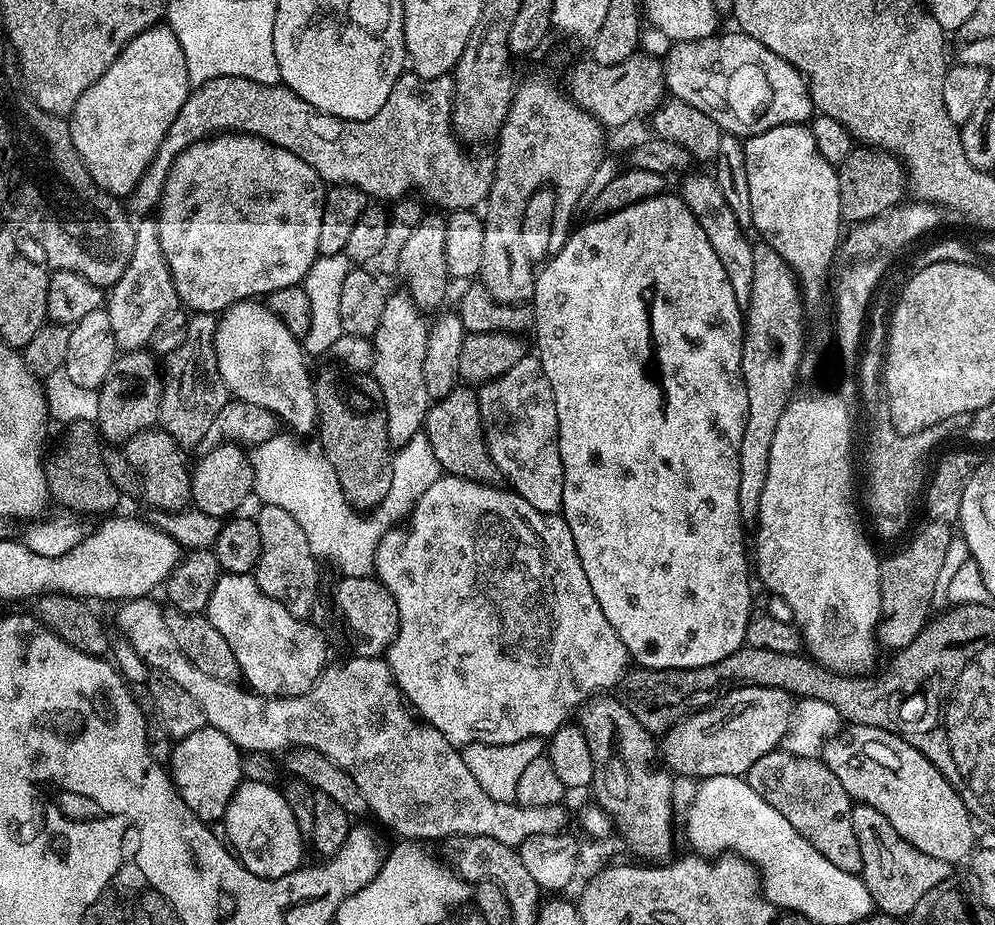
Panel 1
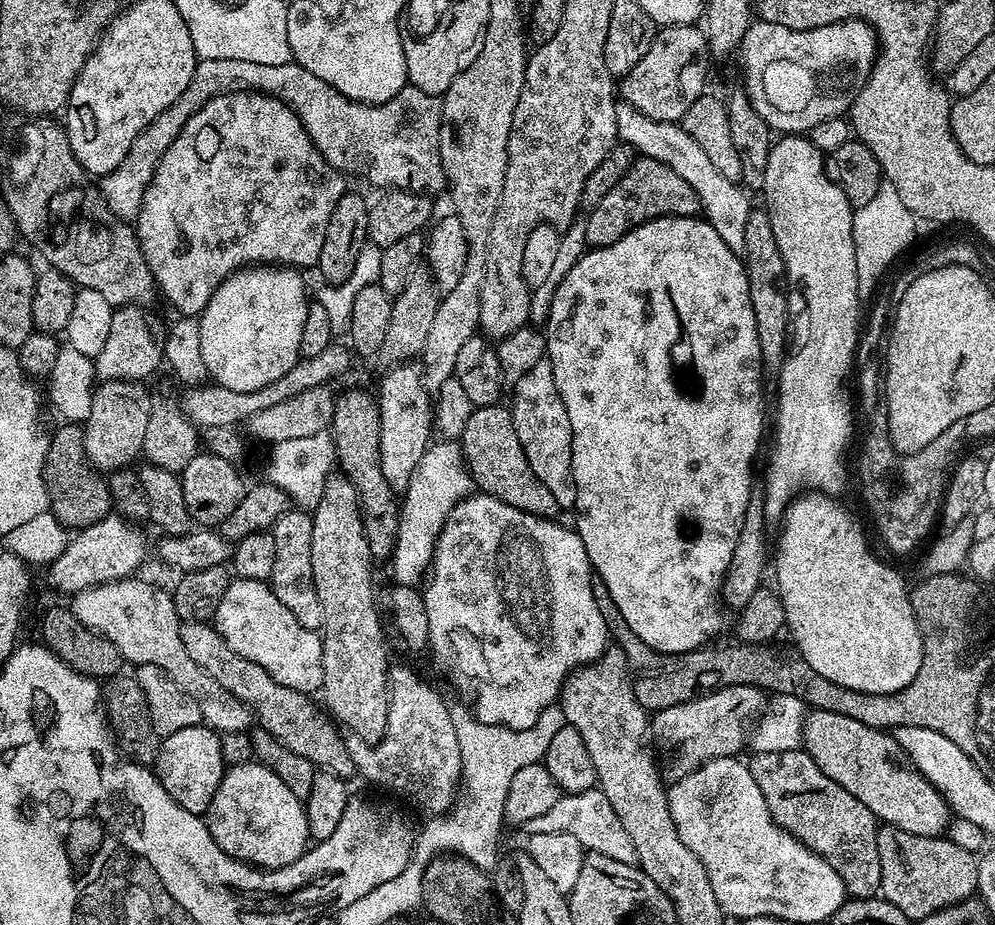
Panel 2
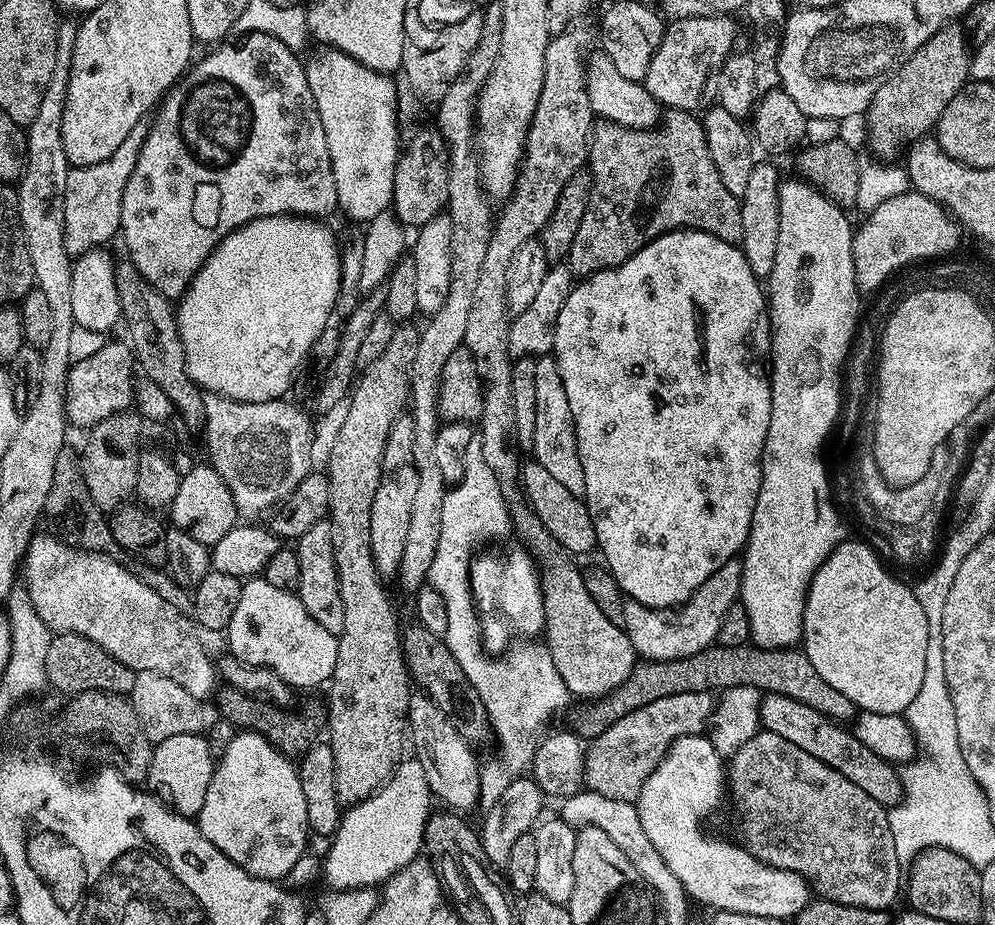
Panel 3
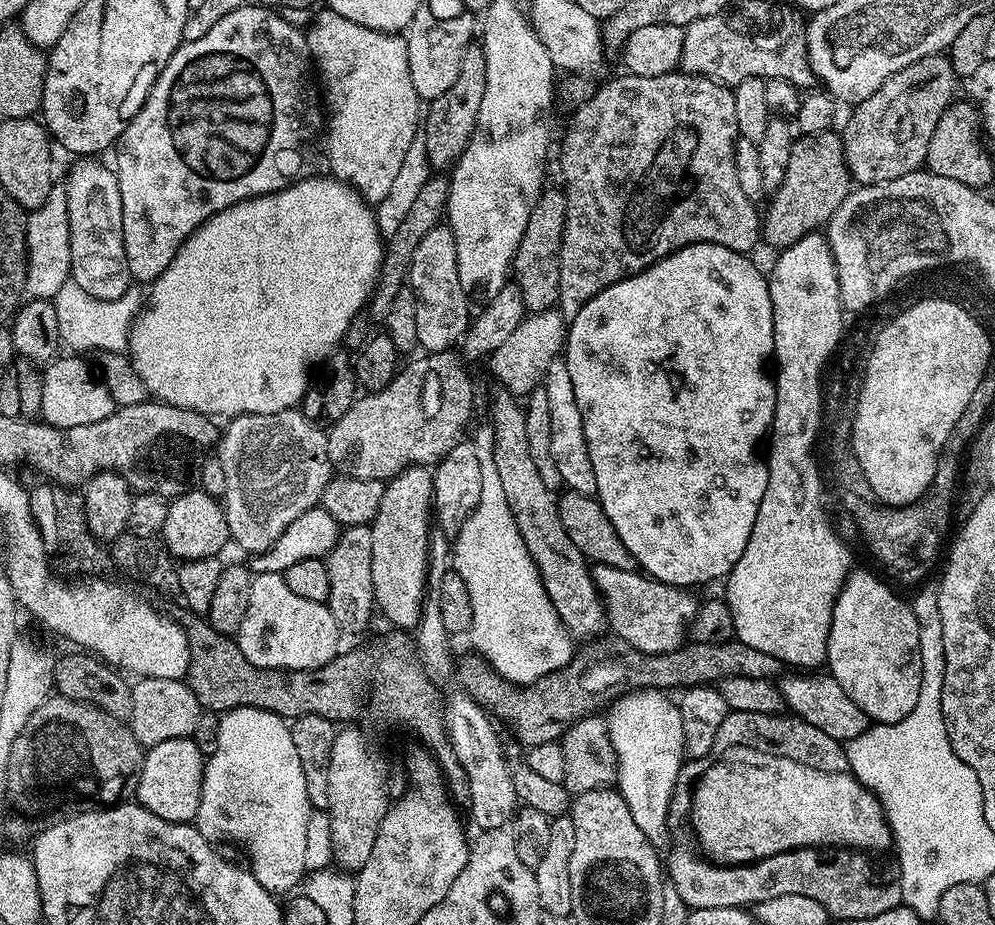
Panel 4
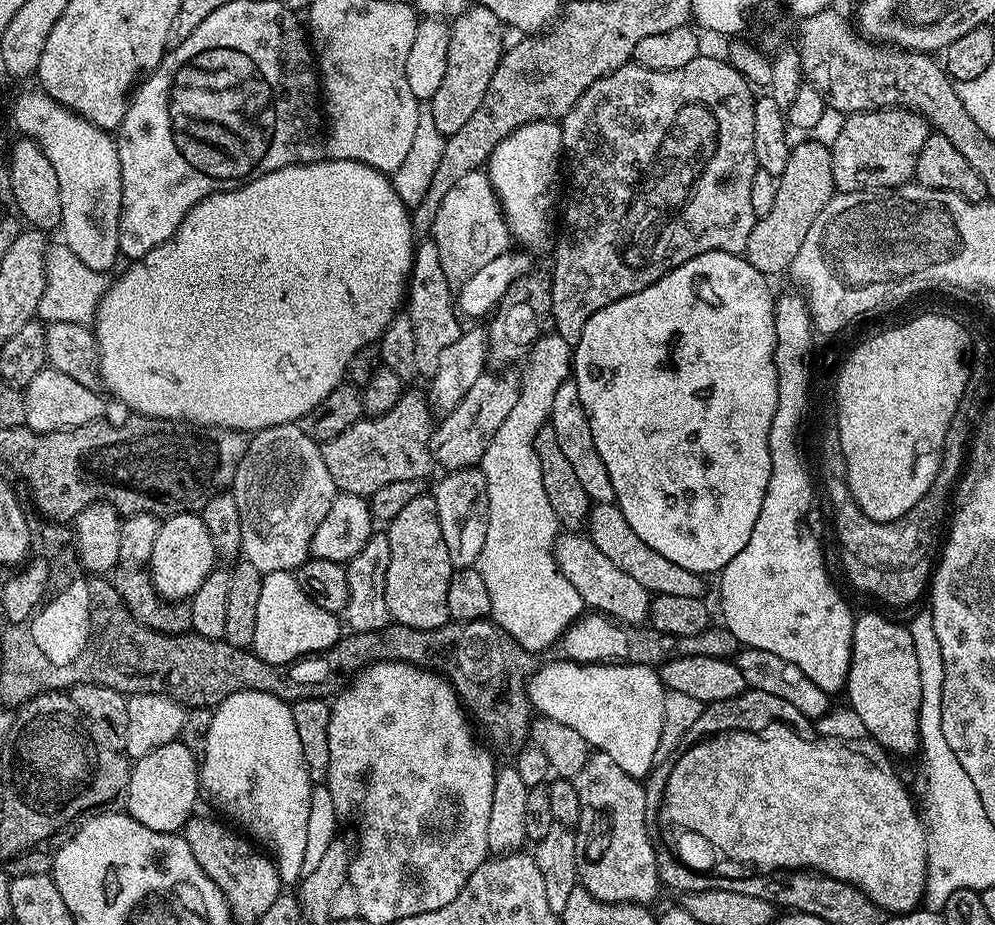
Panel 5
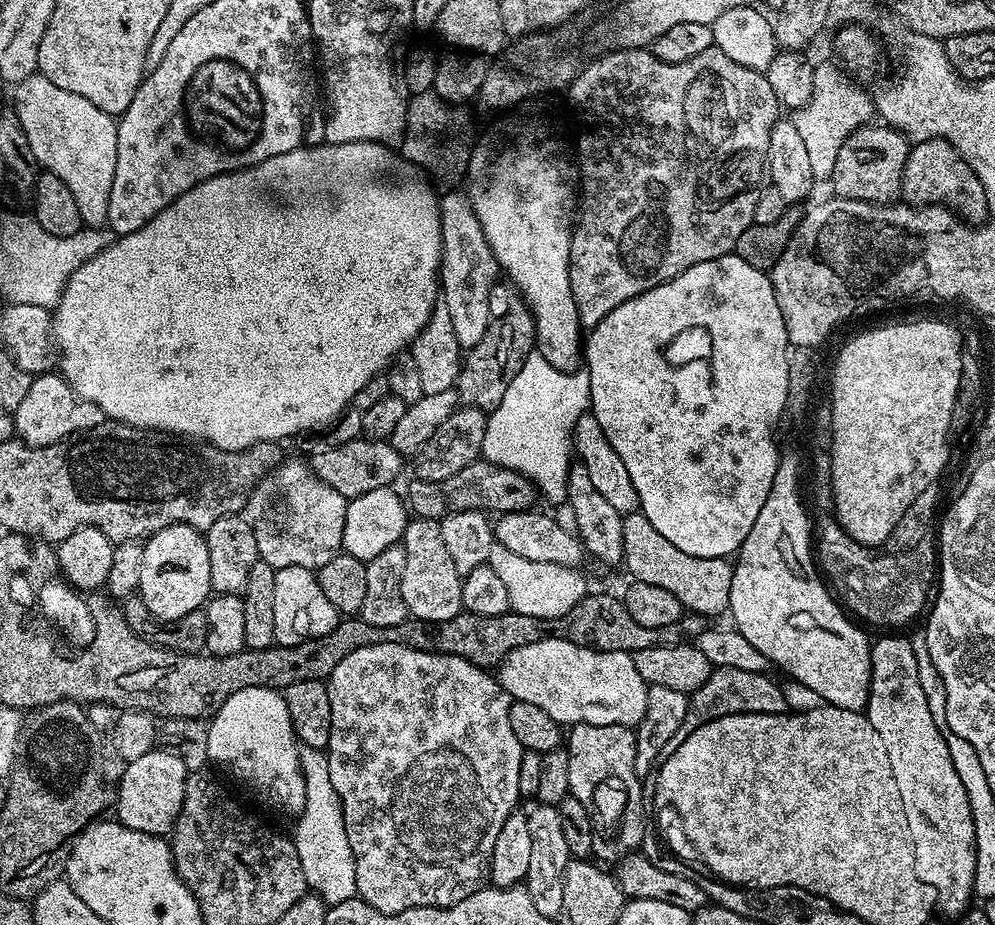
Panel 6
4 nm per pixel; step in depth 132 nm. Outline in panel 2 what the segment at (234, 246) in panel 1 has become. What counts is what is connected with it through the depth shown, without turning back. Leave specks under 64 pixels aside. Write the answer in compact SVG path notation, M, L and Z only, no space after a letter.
M257 90L225 92L222 96L213 96L188 119L186 126L182 126L178 138L174 138L166 154L162 154L154 170L154 178L150 178L150 186L146 186L140 213L136 215L134 221L140 249L146 258L146 266L150 266L150 274L159 295L161 292L177 308L177 313L199 317L210 302L214 290L218 290L220 283L245 266L254 266L259 262L277 262L279 265L295 266L300 270L315 269L320 263L322 242L326 242L326 222L330 222L330 214L334 214L334 206L338 206L338 198L342 198L346 191L346 185L340 175L342 175L341 169L333 166L316 149L310 134L302 126L298 114L283 100L277 100L276 97L267 96Z

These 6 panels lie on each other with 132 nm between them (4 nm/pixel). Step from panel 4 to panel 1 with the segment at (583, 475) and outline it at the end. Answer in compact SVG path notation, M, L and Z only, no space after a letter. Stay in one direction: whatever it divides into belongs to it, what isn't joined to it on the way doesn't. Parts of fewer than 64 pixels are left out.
M521 355L519 362L506 370L506 374L494 378L489 384L479 385L480 420L484 423L484 443L488 445L488 457L496 465L497 473L512 483L509 484L511 491L526 498L534 510L556 514L564 507L564 467L560 457L558 410L539 355L531 355Z

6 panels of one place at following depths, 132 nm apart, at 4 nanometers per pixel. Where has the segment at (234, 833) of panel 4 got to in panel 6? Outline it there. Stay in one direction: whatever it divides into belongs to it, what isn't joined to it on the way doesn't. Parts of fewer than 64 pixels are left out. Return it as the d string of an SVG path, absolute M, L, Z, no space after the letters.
M250 686L230 694L208 724L208 758L213 765L229 768L248 788L269 800L291 818L304 810L305 782L300 769L301 745L290 722L283 695L274 688Z

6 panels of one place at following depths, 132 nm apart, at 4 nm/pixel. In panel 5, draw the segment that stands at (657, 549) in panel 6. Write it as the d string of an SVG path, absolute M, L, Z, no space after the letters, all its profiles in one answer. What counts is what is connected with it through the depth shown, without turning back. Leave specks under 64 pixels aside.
M616 503L593 504L588 512L588 522L586 525L586 535L589 540L618 566L618 570L630 574L644 587L650 594L674 594L678 598L701 598L704 593L705 577L698 572L691 572L682 566L677 566L675 562L670 562L670 558L662 558L658 550L650 550L634 530L630 530L630 522L622 514L622 510Z

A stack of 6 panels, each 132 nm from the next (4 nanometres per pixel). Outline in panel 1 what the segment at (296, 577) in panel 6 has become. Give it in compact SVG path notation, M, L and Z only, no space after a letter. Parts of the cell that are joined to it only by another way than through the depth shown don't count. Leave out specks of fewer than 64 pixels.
M242 572L221 574L214 586L214 594L210 594L206 615L214 630L218 630L218 634L230 642L230 650L234 650L234 658L240 667L240 676L248 679L247 687L258 696L302 696L316 685L329 663L328 644L323 634L312 622L290 614L282 602L274 602L274 598L262 594L255 575Z

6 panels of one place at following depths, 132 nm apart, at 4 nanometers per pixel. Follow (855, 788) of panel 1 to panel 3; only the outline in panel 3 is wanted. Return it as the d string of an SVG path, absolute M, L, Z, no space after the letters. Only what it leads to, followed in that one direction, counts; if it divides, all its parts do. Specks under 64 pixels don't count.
M767 693L760 701L760 720L767 731L778 734L778 738L786 738L786 742L794 742L798 750L806 750L806 754L814 754L820 762L826 762L834 770L838 770L846 778L850 778L856 786L862 786L874 802L891 806L900 802L904 788L900 785L900 772L889 761L884 760L874 750L870 750L843 723L831 720L818 710L806 706L806 702L794 702L794 698L782 694Z

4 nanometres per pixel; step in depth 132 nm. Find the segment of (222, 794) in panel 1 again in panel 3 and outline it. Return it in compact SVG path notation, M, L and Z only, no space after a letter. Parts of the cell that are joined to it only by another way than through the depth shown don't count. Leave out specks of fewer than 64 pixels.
M178 734L175 738L166 738L152 749L146 781L147 791L180 816L199 817L202 802L206 802L206 790L210 790L213 767L214 758L203 735Z

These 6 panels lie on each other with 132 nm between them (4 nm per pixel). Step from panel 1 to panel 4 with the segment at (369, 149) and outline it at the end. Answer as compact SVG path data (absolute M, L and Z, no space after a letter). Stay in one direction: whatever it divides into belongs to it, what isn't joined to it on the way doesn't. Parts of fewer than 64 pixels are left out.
M53 186L50 198L42 202L42 206L31 209L27 213L28 221L28 273L24 283L25 293L33 300L52 300L62 290L64 284L69 283L72 275L70 262L70 218L68 217L68 199L63 186Z

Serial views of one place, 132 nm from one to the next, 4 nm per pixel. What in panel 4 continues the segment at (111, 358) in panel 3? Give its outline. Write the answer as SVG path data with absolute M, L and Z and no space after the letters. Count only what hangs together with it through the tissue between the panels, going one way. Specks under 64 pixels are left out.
M76 354L64 355L51 361L42 372L44 381L40 416L43 423L55 428L69 428L70 426L90 426L90 422L102 422L102 418L115 412L118 407L112 400L110 390L93 369L92 372L88 369L88 364L84 361L87 359Z

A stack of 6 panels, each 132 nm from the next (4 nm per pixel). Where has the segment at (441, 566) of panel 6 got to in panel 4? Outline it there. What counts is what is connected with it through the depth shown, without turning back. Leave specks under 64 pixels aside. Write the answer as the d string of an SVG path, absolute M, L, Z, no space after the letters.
M413 466L411 468L403 468L397 476L393 476L391 480L384 485L384 493L382 494L381 506L378 507L377 516L371 522L372 537L374 538L374 546L372 547L372 557L370 558L370 570L374 577L374 598L376 599L376 607L379 615L384 615L386 619L392 623L391 627L396 630L412 630L415 629L416 623L420 621L420 615L424 613L424 602L426 593L424 587L430 584L430 565L428 563L428 542L434 531L434 482L432 481L433 473L424 466Z

